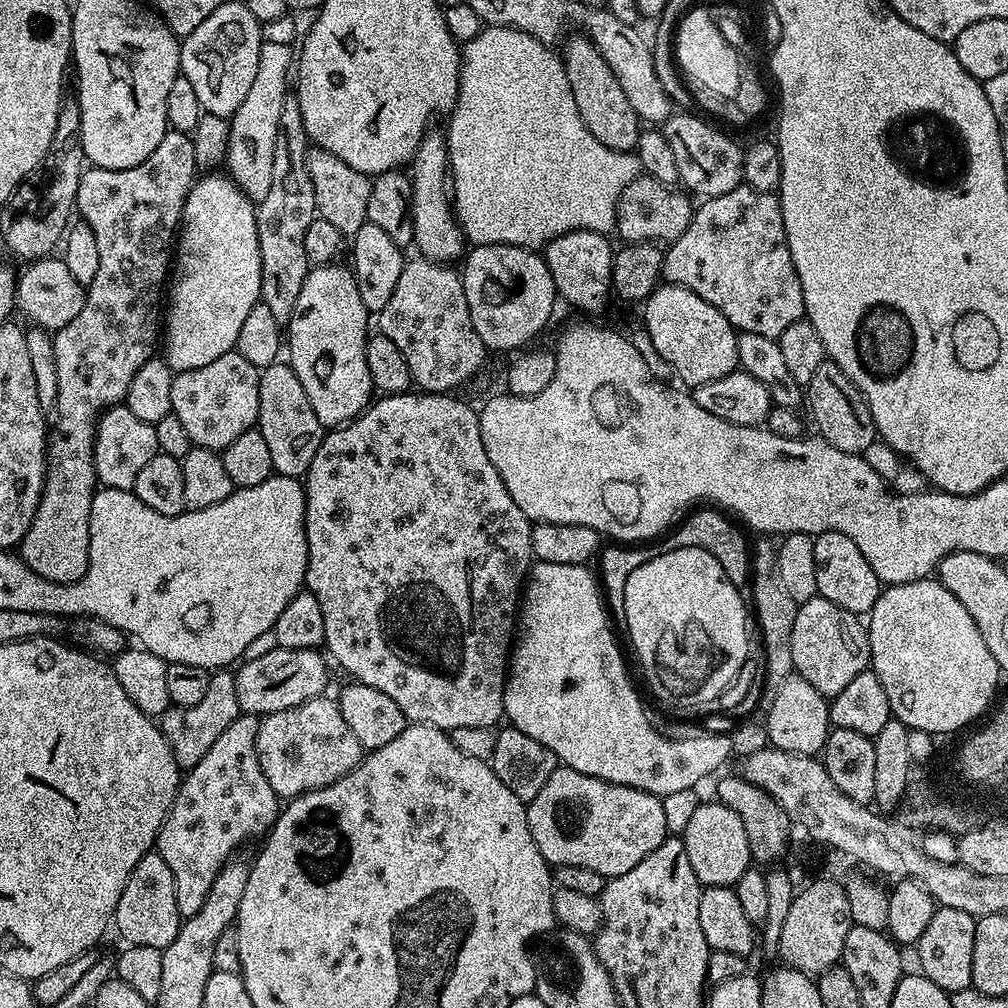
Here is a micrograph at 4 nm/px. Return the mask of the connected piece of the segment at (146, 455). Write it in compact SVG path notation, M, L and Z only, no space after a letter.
M126 406L105 408L96 421L96 441L92 451L92 465L96 468L96 479L103 487L133 491L138 482L138 473L160 451L155 424L142 422L130 414Z

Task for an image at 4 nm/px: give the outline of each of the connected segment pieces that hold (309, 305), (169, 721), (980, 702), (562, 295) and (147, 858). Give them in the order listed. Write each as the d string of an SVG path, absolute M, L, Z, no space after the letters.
M333 262L309 267L292 317L286 323L287 363L298 374L298 382L302 382L314 414L318 414L318 422L328 430L356 419L374 400L367 365L370 313L362 302L351 267L342 265Z
M213 671L210 675L210 686L206 690L206 698L202 698L198 706L189 708L170 706L163 716L159 717L160 729L164 731L164 737L170 742L170 750L176 761L180 763L181 769L187 770L198 766L206 750L210 750L210 746L218 742L222 730L226 730L226 726L230 726L230 722L234 722L242 714L238 706L238 693L234 688L235 681L236 677L231 671Z
M939 579L915 580L885 587L881 591L878 602L874 602L871 613L866 620L866 627L870 638L870 654L872 655L871 671L875 672L882 682L882 690L886 690L886 698L890 702L893 717L902 721L908 729L956 734L959 728L966 727L975 716L982 715L981 717L983 717L989 711L990 705L993 703L992 695L995 694L996 687L999 686L1000 679L1002 679L1000 667L998 662L994 662L994 654L990 654L990 646L986 646L986 642L982 642L982 634L978 634L978 626L974 626L974 618L970 618L970 614L966 614L966 606L962 606L962 602L958 602L958 598L954 598L954 594L950 594L950 590L946 590L946 586L942 586Z
M574 230L570 234L562 234L554 238L549 244L545 244L542 255L546 266L550 270L550 278L554 278L557 297L568 304L573 304L576 308L584 308L588 300L593 300L596 304L604 304L608 300L608 295L613 295L612 287L612 258L614 255L614 244L608 241L609 237L602 232L594 230Z
M150 851L134 866L126 890L122 890L122 898L118 898L114 928L120 931L125 945L154 946L162 950L178 938L181 923L178 898L174 898L174 874L170 874L170 866L166 866L159 852Z

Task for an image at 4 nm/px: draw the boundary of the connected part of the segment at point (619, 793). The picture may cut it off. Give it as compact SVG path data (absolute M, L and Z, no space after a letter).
M557 766L554 774L550 774L550 778L546 782L546 786L542 786L542 790L538 790L538 798L527 801L528 825L530 826L530 834L534 838L534 842L538 846L538 850L542 854L542 858L547 860L552 866L586 866L586 870L598 870L598 874L602 874L606 878L621 876L626 874L626 870L634 870L634 866L638 866L638 862L642 862L642 858L646 858L646 854L650 854L654 850L658 850L658 846L662 846L664 840L669 839L670 833L666 826L665 811L661 797L643 792L637 788L630 786L622 786L621 784L611 784L602 778L594 778L582 774L573 768L565 768Z

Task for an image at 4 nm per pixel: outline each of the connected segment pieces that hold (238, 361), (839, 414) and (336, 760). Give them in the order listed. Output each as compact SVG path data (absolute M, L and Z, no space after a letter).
M234 350L227 352L222 354L222 358L214 358L214 362L209 362L207 366L198 366L198 370L186 370L173 375L170 390L172 412L182 421L182 427L186 429L186 434L190 434L195 447L222 450L226 446L230 446L230 442L234 442L234 438L251 432L257 427L259 381L259 368L246 362L246 358L242 358L242 354L238 354Z
M824 359L814 378L810 378L806 385L806 404L807 400L808 408L812 411L812 420L820 431L817 432L819 439L826 441L830 446L846 454L858 456L870 445L877 443L878 433L866 398L860 393L858 386L854 386L854 382L850 382L850 378L842 374L842 370L833 360Z
M328 694L263 717L256 749L266 782L281 798L295 798L338 782L338 778L354 771L366 755L366 749L354 738L350 726L346 726L339 703Z

